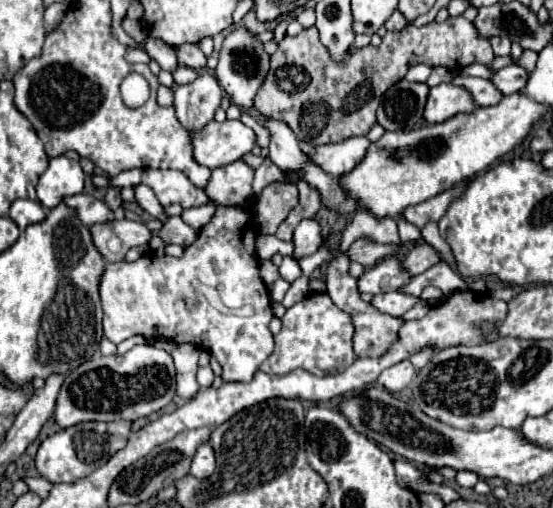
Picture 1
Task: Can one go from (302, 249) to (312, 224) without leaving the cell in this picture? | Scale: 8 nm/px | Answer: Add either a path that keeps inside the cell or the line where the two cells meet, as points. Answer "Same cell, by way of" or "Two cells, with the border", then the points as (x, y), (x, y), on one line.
Same cell, by way of (301, 236)

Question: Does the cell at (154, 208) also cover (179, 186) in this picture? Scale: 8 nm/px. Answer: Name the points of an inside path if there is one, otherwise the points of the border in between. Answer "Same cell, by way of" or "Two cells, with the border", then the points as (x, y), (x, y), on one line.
Two cells, with the border (134, 188), (140, 184), (148, 185), (155, 192), (159, 203), (164, 206)

